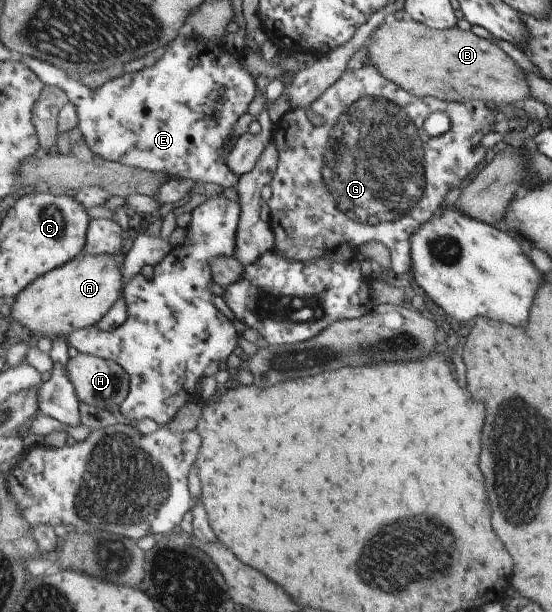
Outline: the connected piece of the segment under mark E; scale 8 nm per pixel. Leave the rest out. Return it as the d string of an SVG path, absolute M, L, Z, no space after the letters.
M187 30L181 32L176 41L164 50L163 57L152 67L125 73L115 80L109 80L96 91L67 75L66 70L51 62L31 56L21 57L40 75L47 86L59 86L67 91L71 103L77 106L80 115L79 128L87 143L105 160L167 174L170 181L175 178L189 178L198 184L216 183L224 188L238 188L242 177L229 167L228 157L225 159L221 155L221 149L227 140L231 139L237 121L243 117L243 113L248 112L249 106L259 94L255 73L248 71L238 53L233 54L224 49L219 55Z

